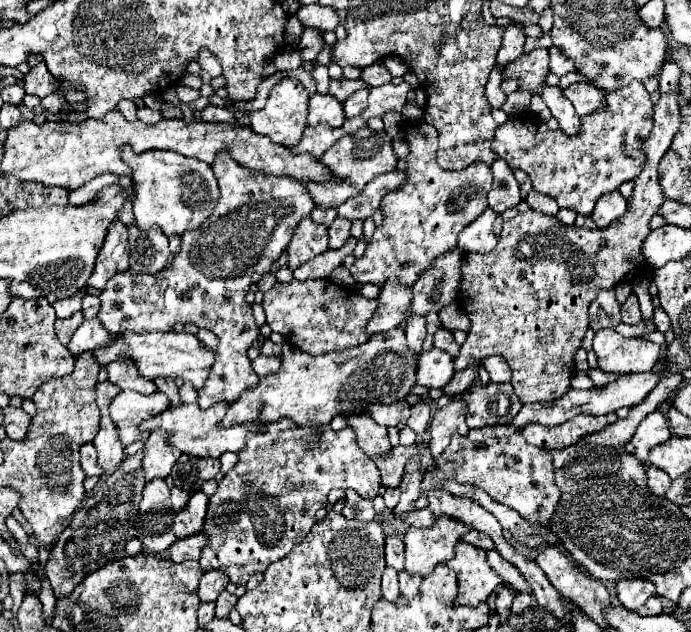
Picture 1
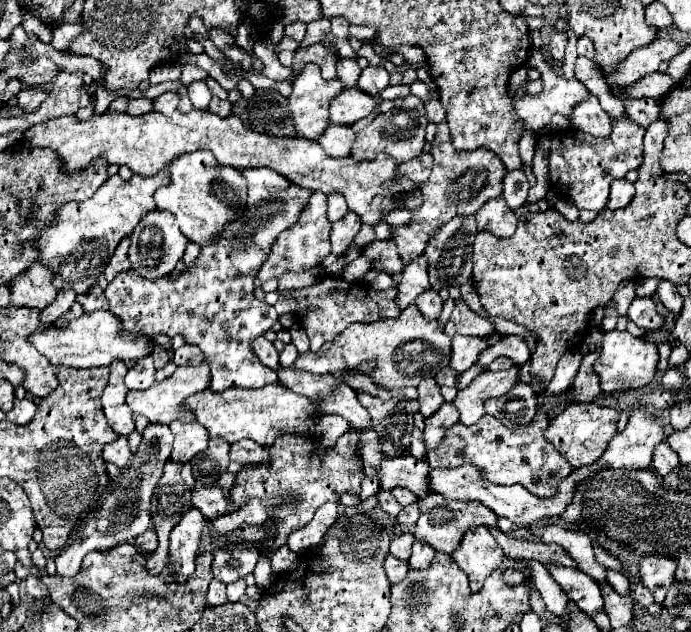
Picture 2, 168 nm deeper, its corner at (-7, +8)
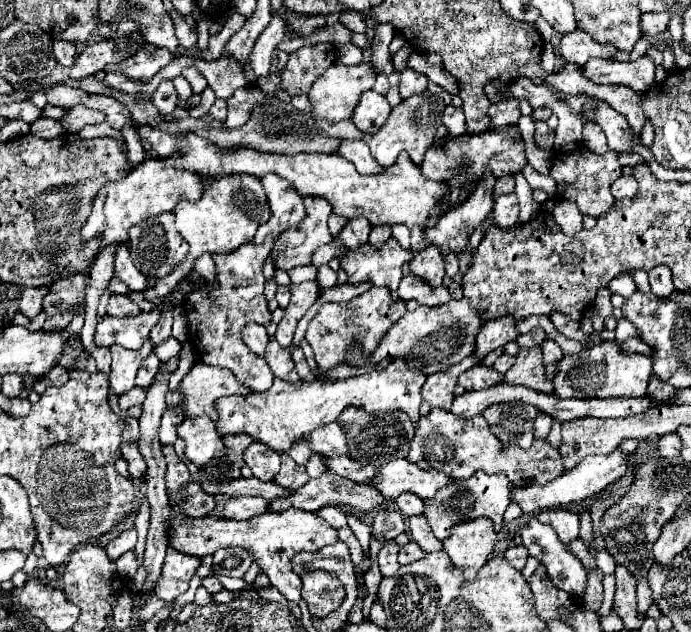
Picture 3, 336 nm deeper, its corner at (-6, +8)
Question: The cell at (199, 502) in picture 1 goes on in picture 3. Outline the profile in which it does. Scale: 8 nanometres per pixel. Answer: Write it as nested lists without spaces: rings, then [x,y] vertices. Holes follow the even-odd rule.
[[[168,548],[160,580],[156,582],[156,588],[154,588],[156,596],[162,598],[164,602],[176,600],[180,594],[188,590],[188,584],[198,566],[200,566],[198,556],[184,556],[182,552]]]

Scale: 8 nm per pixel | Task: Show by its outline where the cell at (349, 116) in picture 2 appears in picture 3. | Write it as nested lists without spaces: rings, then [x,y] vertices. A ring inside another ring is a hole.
[[[368,90],[364,92],[364,96],[360,96],[360,104],[356,104],[350,120],[364,134],[374,134],[380,128],[380,124],[386,122],[390,110],[392,106],[388,104],[386,96],[380,96],[374,90]]]

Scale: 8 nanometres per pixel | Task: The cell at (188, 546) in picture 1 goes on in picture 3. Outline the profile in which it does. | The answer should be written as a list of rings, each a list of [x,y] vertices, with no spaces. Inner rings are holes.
[[[324,472],[320,478],[314,478],[310,480],[306,486],[302,486],[300,490],[294,490],[290,492],[288,496],[280,496],[280,498],[274,498],[270,502],[270,512],[280,512],[280,510],[288,510],[288,508],[300,508],[300,510],[306,510],[306,512],[316,512],[324,506],[336,506],[344,512],[352,512],[352,510],[358,510],[358,512],[372,512],[376,510],[378,506],[382,506],[384,502],[380,500],[380,496],[376,496],[376,490],[374,488],[368,488],[366,484],[356,484],[348,478],[342,478],[334,472]]]

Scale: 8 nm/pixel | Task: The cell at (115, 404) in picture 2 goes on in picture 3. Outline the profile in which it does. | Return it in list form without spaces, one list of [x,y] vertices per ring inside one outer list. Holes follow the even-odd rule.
[[[146,340],[140,350],[128,350],[122,346],[110,346],[112,352],[112,372],[110,372],[110,390],[116,396],[122,396],[130,388],[134,388],[134,376],[140,368],[142,360],[152,352],[152,342]]]

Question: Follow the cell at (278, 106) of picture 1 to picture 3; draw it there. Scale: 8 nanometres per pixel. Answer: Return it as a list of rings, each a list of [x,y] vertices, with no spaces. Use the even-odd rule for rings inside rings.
[[[368,62],[356,64],[356,66],[342,66],[342,64],[332,64],[322,76],[316,78],[316,84],[312,84],[308,92],[308,100],[312,104],[312,118],[314,120],[328,120],[330,124],[346,120],[352,116],[354,106],[360,100],[360,94],[364,90],[374,88],[376,74],[372,72],[372,66]]]

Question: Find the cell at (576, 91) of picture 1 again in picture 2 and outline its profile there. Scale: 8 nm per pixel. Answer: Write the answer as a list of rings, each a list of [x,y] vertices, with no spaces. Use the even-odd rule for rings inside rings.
[[[537,50],[535,56],[537,56],[535,68],[541,72],[543,92],[541,92],[539,96],[525,96],[525,98],[517,100],[510,87],[507,87],[507,91],[513,106],[515,106],[515,112],[517,112],[517,116],[523,120],[525,128],[533,128],[533,130],[537,132],[537,130],[541,130],[541,128],[547,128],[549,122],[551,122],[551,116],[555,116],[555,114],[561,114],[561,116],[565,116],[567,120],[571,120],[573,108],[575,108],[589,92],[587,92],[587,88],[585,88],[577,78],[567,80],[565,76],[561,76],[559,72],[555,72],[555,70],[547,64],[547,58],[545,58],[545,52],[543,52],[543,50]]]

